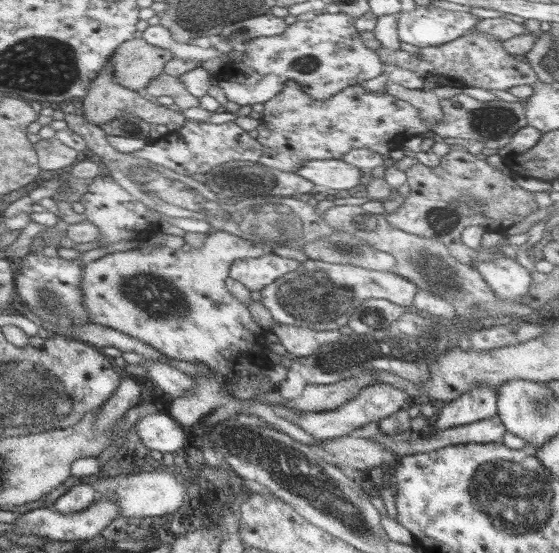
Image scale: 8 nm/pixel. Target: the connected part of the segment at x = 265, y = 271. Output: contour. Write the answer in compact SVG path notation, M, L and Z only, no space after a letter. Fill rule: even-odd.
M275 246L273 252L251 259L236 259L230 265L229 276L249 291L262 290L283 274L305 267L308 258L301 250Z

